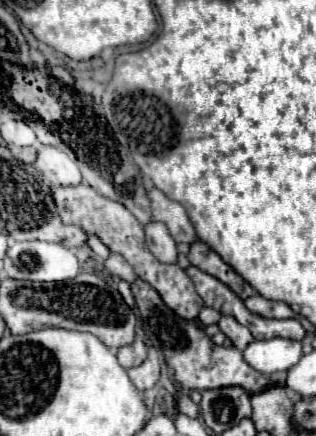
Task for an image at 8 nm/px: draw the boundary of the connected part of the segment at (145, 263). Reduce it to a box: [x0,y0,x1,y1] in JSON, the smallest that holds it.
[53,185,203,321]

